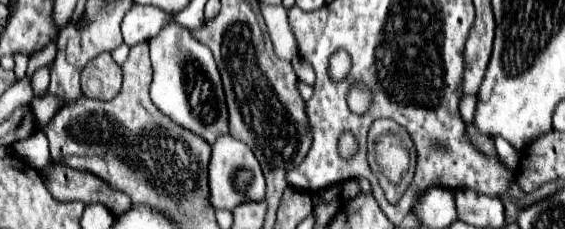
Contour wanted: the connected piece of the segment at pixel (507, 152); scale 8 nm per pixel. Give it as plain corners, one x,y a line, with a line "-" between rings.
496,137
494,145
496,145
496,151
498,151
502,163
506,163
508,167
512,167
512,171
516,171
518,163
520,163
520,151
516,147
512,147
510,143
506,143
502,137

